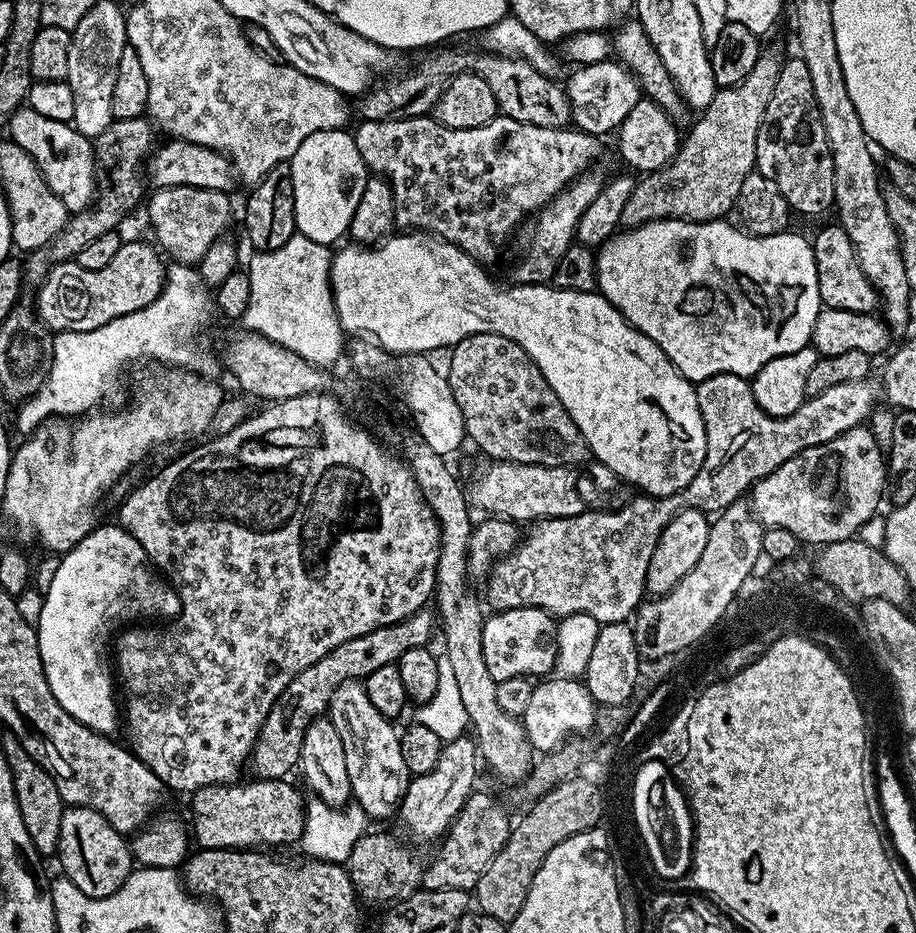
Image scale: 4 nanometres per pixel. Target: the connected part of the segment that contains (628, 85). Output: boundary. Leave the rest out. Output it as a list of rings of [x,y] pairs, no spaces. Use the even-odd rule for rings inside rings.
[[[615,59],[596,60],[593,64],[584,64],[566,83],[568,101],[572,111],[572,124],[580,131],[604,138],[607,132],[615,133],[620,123],[638,106],[642,98],[642,89],[629,69]]]

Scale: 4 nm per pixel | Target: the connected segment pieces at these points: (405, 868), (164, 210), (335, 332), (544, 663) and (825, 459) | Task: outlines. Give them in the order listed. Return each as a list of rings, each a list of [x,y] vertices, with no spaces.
[[[372,830],[365,831],[364,835],[358,838],[358,842],[354,842],[354,850],[350,850],[346,867],[357,897],[365,905],[391,906],[421,891],[425,865],[422,860],[420,864],[419,858],[411,852],[413,849],[407,843],[404,844],[399,844],[394,837],[387,836],[384,832]]]
[[[194,186],[155,189],[146,200],[148,220],[152,223],[153,234],[156,235],[155,243],[165,253],[168,251],[173,256],[171,258],[173,261],[199,265],[206,250],[210,250],[210,246],[214,246],[214,242],[227,233],[224,231],[232,220],[232,204],[228,198],[230,198],[228,192],[202,190]]]
[[[299,234],[292,236],[290,242],[286,242],[286,246],[278,246],[278,250],[273,252],[257,252],[253,251],[252,255],[252,268],[250,267],[250,306],[246,306],[246,314],[242,318],[242,324],[245,329],[252,332],[257,332],[260,335],[264,335],[265,338],[272,340],[276,344],[281,344],[286,350],[290,350],[294,354],[298,354],[311,364],[318,364],[321,366],[329,366],[340,356],[340,351],[345,351],[346,333],[344,328],[340,324],[340,319],[336,313],[336,307],[334,306],[334,298],[332,297],[332,257],[334,255],[333,249],[326,244],[319,244],[314,242],[310,238],[301,236]]]
[[[540,606],[511,608],[505,612],[493,611],[485,619],[482,630],[482,654],[486,654],[486,670],[497,682],[526,676],[544,678],[556,666],[556,625],[553,613]]]
[[[868,426],[846,430],[838,438],[822,446],[802,450],[790,462],[782,462],[766,478],[753,484],[750,489],[750,507],[756,519],[769,528],[790,530],[805,545],[823,546],[851,540],[861,531],[864,523],[870,522],[880,512],[880,499],[886,496],[886,481],[889,479],[886,454],[878,448],[874,434]]]

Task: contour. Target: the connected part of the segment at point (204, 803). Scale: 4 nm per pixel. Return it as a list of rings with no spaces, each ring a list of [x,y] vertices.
[[[266,779],[266,780],[250,780],[250,782],[234,782],[232,784],[211,784],[210,786],[200,787],[196,792],[191,795],[192,800],[192,836],[198,842],[198,846],[203,849],[226,849],[226,848],[239,848],[241,850],[250,850],[259,846],[268,846],[264,844],[292,844],[299,843],[303,839],[305,828],[305,814],[307,812],[306,798],[303,797],[301,792],[292,784],[289,779]]]

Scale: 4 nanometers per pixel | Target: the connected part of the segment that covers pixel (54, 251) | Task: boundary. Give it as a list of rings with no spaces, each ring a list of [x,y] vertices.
[[[144,116],[129,120],[113,119],[112,124],[106,126],[106,130],[102,130],[102,134],[92,140],[92,153],[96,159],[96,174],[99,177],[96,199],[85,212],[69,215],[64,229],[46,247],[37,248],[23,261],[22,272],[27,279],[29,276],[33,282],[39,282],[54,265],[75,261],[77,254],[92,239],[117,231],[124,215],[134,211],[139,204],[141,207],[146,196],[146,176],[142,169],[154,147],[152,132],[154,133],[153,125]]]

